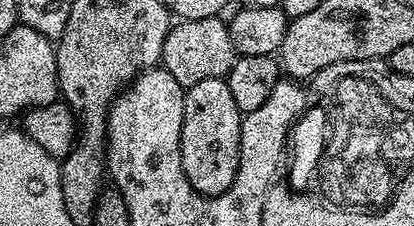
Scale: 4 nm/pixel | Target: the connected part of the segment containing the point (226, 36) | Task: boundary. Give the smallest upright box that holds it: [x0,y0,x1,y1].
[161,17,236,88]

